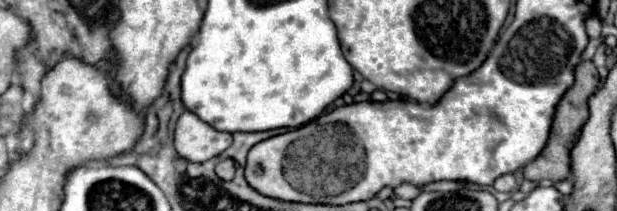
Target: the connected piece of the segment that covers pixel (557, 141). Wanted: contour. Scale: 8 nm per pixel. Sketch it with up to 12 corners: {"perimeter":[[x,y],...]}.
{"perimeter":[[580,62],[560,100],[546,148],[526,180],[570,178],[570,148],[588,120],[598,70]]}

